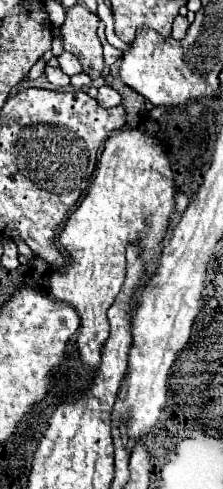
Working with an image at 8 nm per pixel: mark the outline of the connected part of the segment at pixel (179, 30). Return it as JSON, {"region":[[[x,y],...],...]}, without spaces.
{"region":[[[178,16],[178,18],[174,20],[172,38],[174,38],[174,40],[182,40],[182,38],[186,36],[186,32],[188,32],[188,22],[186,22],[186,18],[184,18],[184,16]]]}

